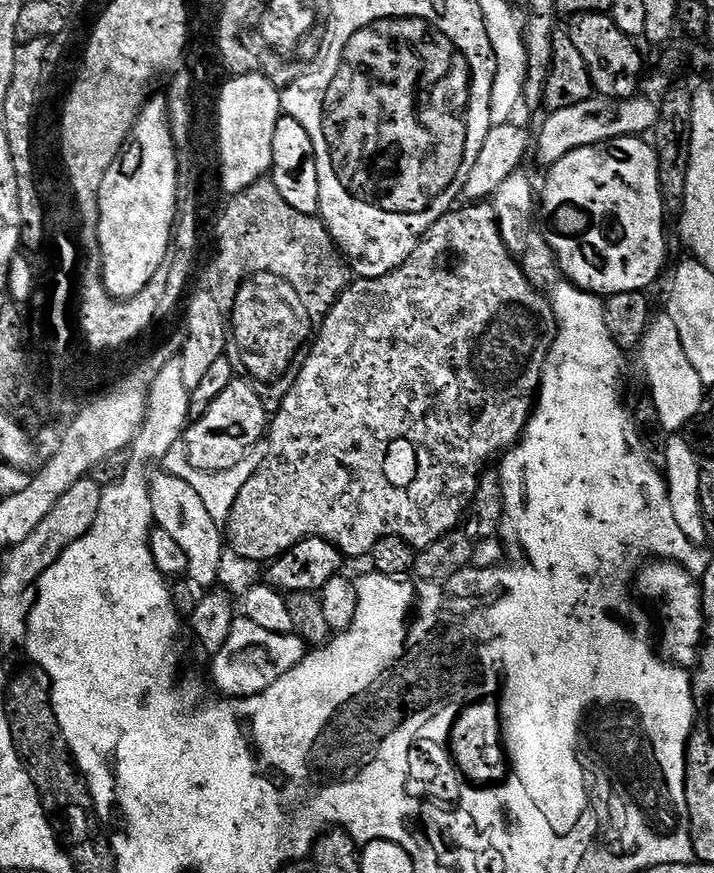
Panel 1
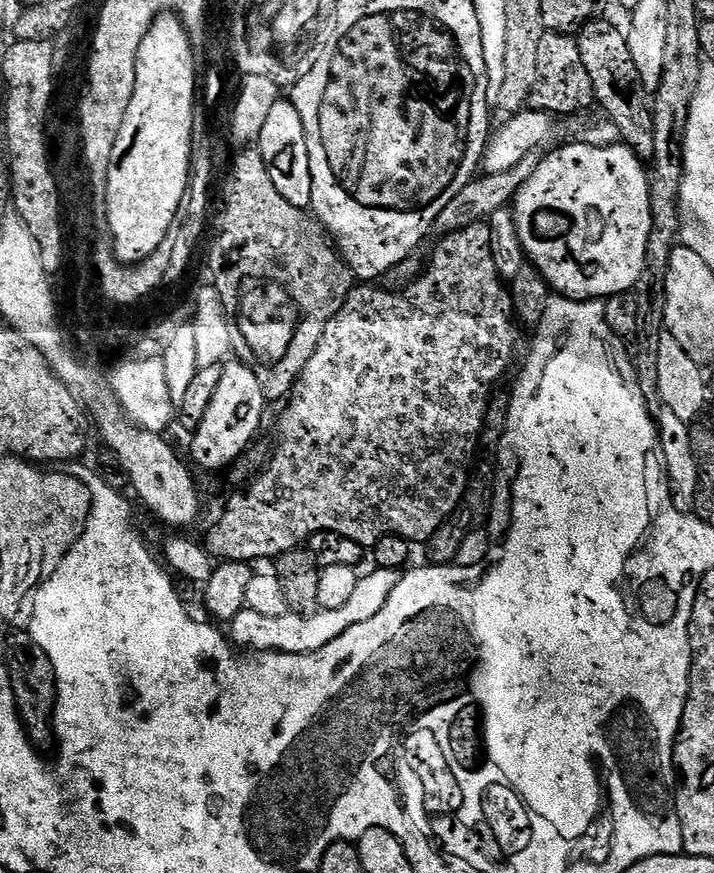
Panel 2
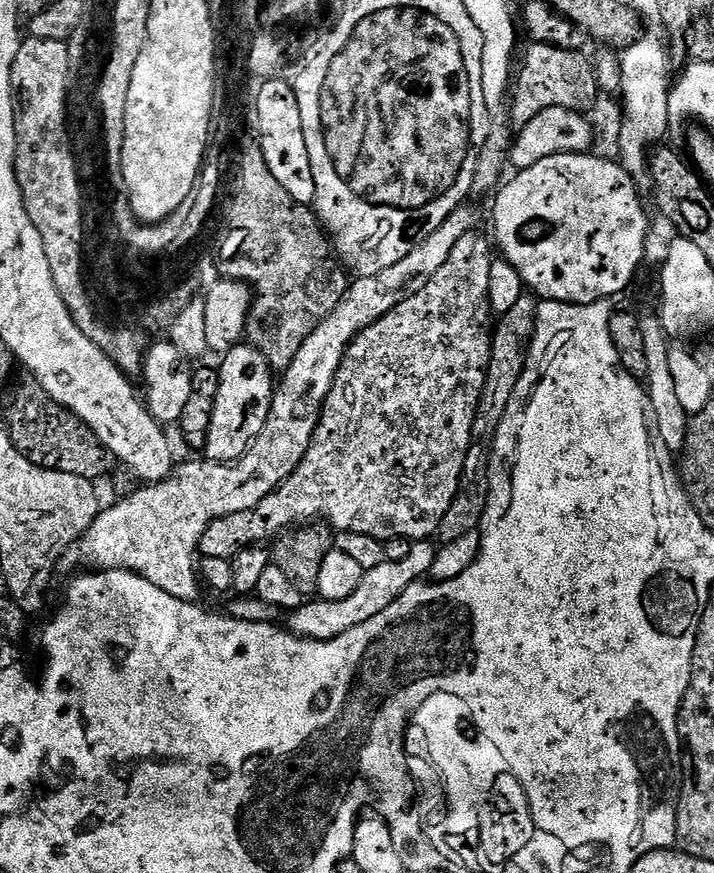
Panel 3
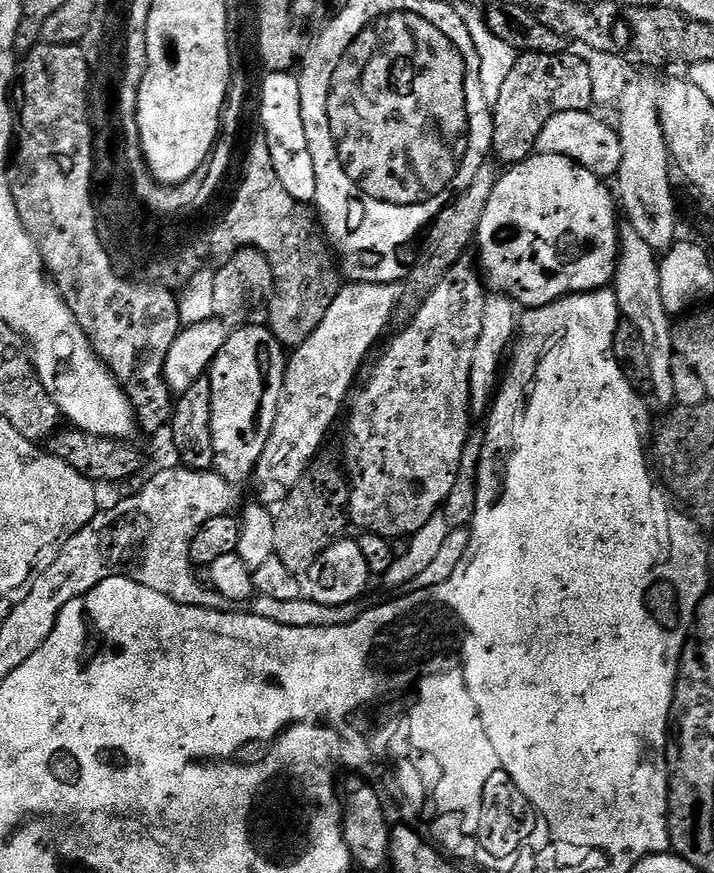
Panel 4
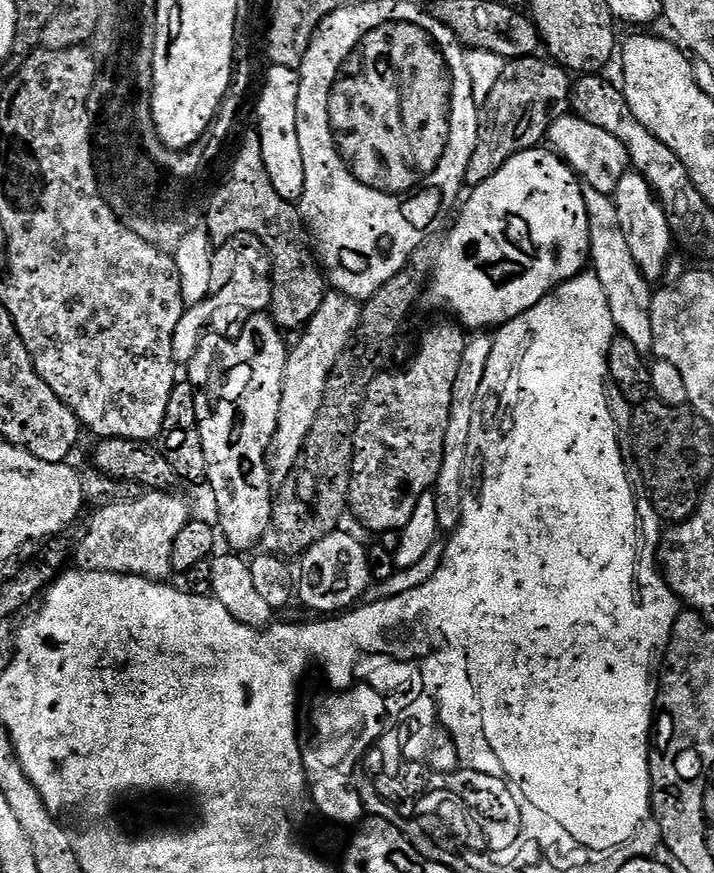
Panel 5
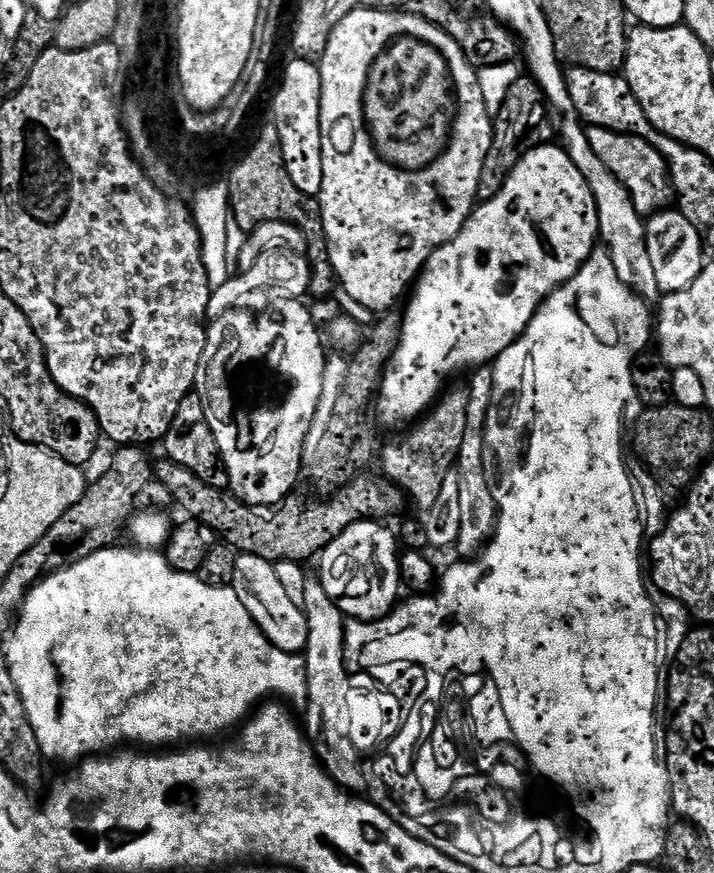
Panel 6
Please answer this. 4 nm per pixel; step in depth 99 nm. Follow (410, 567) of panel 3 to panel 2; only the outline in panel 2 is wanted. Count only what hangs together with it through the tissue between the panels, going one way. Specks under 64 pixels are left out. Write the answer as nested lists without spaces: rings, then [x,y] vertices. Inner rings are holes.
[[[377,566],[373,567],[372,570],[373,572],[366,574],[364,572],[359,577],[354,594],[349,599],[342,600],[335,606],[321,607],[316,614],[303,616],[289,611],[278,618],[269,618],[267,614],[258,614],[255,610],[245,607],[230,622],[230,628],[232,628],[230,639],[233,645],[255,653],[285,652],[286,654],[306,654],[314,650],[322,650],[322,646],[330,646],[330,642],[334,642],[334,638],[342,638],[342,634],[346,634],[346,630],[350,630],[350,626],[358,626],[358,622],[370,622],[370,618],[374,618],[374,614],[378,614],[378,610],[382,610],[382,606],[386,606],[390,594],[394,594],[394,586],[398,586],[401,573],[394,569],[382,569]]]

